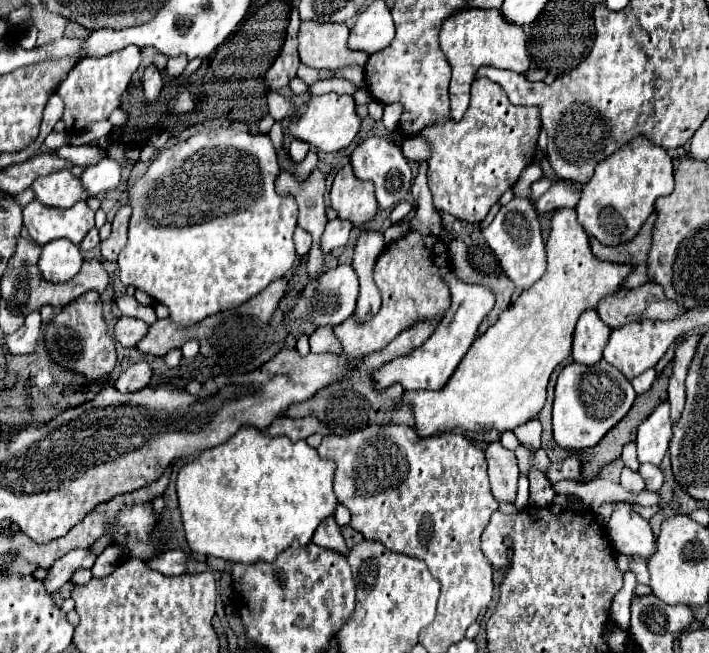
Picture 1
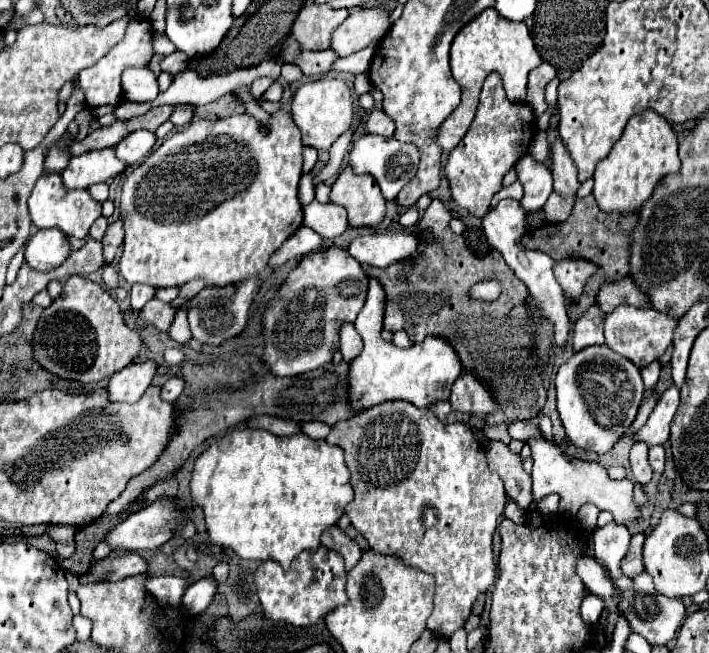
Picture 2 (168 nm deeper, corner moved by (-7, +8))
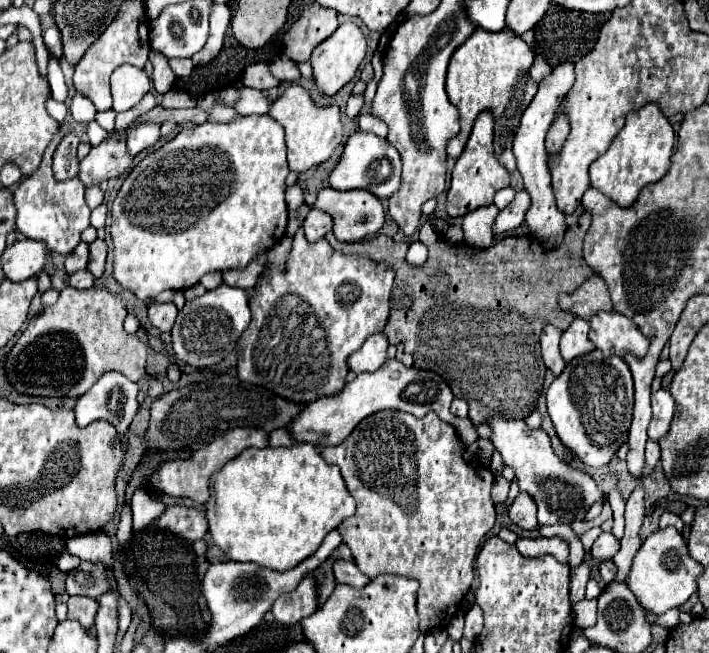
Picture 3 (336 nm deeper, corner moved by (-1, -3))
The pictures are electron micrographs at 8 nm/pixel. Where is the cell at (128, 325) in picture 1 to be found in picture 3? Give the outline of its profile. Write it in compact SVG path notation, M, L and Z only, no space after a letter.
M153 303L149 307L149 323L157 327L161 333L171 331L177 317L177 309L173 303Z

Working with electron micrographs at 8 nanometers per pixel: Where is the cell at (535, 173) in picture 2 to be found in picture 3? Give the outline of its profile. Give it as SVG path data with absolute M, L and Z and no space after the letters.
M519 191L509 207L505 207L497 219L495 219L495 235L501 235L503 231L517 229L525 221L525 213L531 207L531 197L527 191Z

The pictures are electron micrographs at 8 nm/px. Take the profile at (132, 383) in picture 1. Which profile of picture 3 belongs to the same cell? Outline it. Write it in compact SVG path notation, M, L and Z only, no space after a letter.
M109 371L109 373L101 375L99 381L85 395L81 395L77 399L77 405L75 405L77 425L85 427L97 419L107 419L117 427L119 435L123 435L125 429L131 425L133 417L137 415L137 409L139 409L137 393L139 393L139 385L135 381L129 381L125 375L119 375L117 371Z

